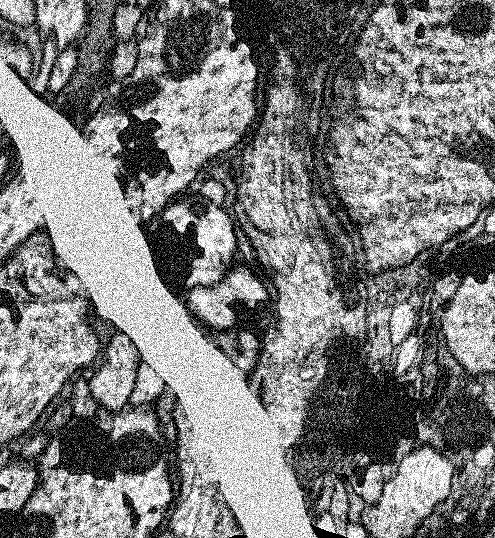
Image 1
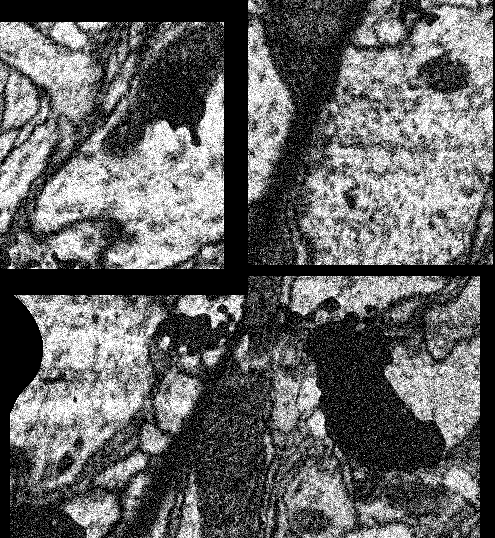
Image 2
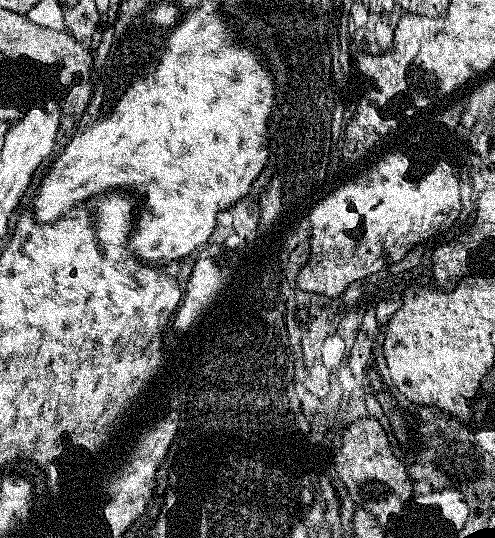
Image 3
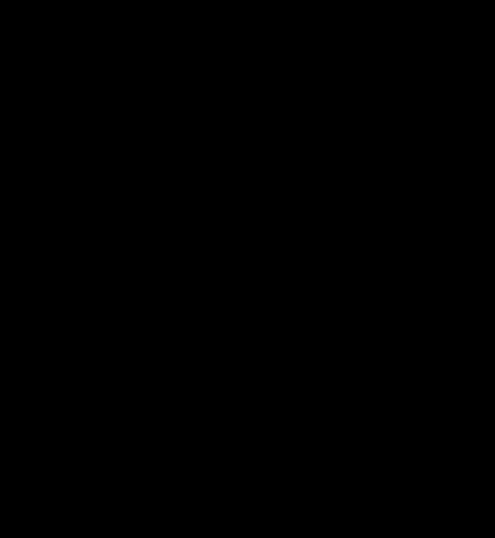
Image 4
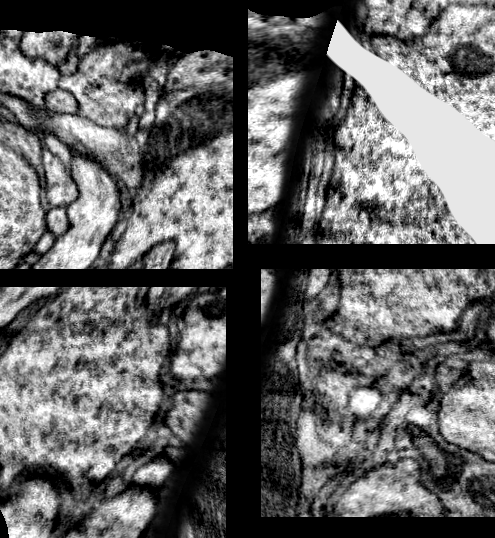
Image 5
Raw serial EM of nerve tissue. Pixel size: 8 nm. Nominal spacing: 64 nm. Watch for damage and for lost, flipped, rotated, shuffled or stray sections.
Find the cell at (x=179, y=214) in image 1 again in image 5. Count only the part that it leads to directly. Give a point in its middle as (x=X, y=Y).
(x=217, y=335)

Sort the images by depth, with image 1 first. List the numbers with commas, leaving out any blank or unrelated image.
1, 2, 3, 5

